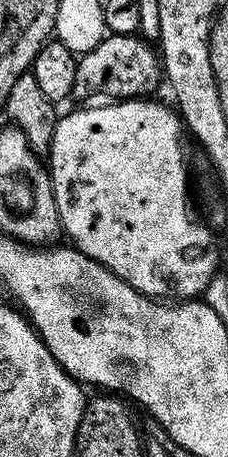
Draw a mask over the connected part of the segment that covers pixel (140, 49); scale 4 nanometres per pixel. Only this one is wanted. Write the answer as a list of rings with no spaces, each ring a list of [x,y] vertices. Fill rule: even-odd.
[[[106,34],[95,48],[87,48],[78,56],[76,86],[73,99],[86,102],[89,96],[132,100],[145,97],[164,80],[164,67],[159,49],[151,41],[135,34]]]

